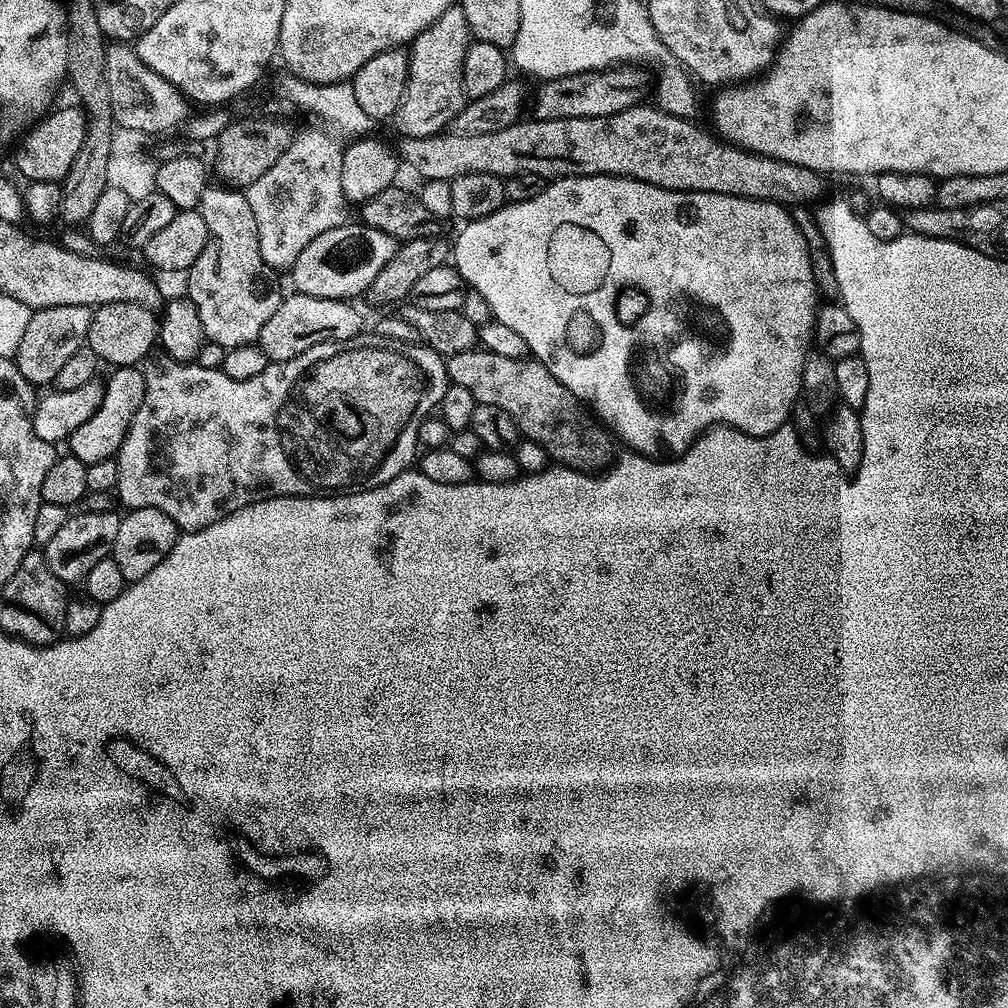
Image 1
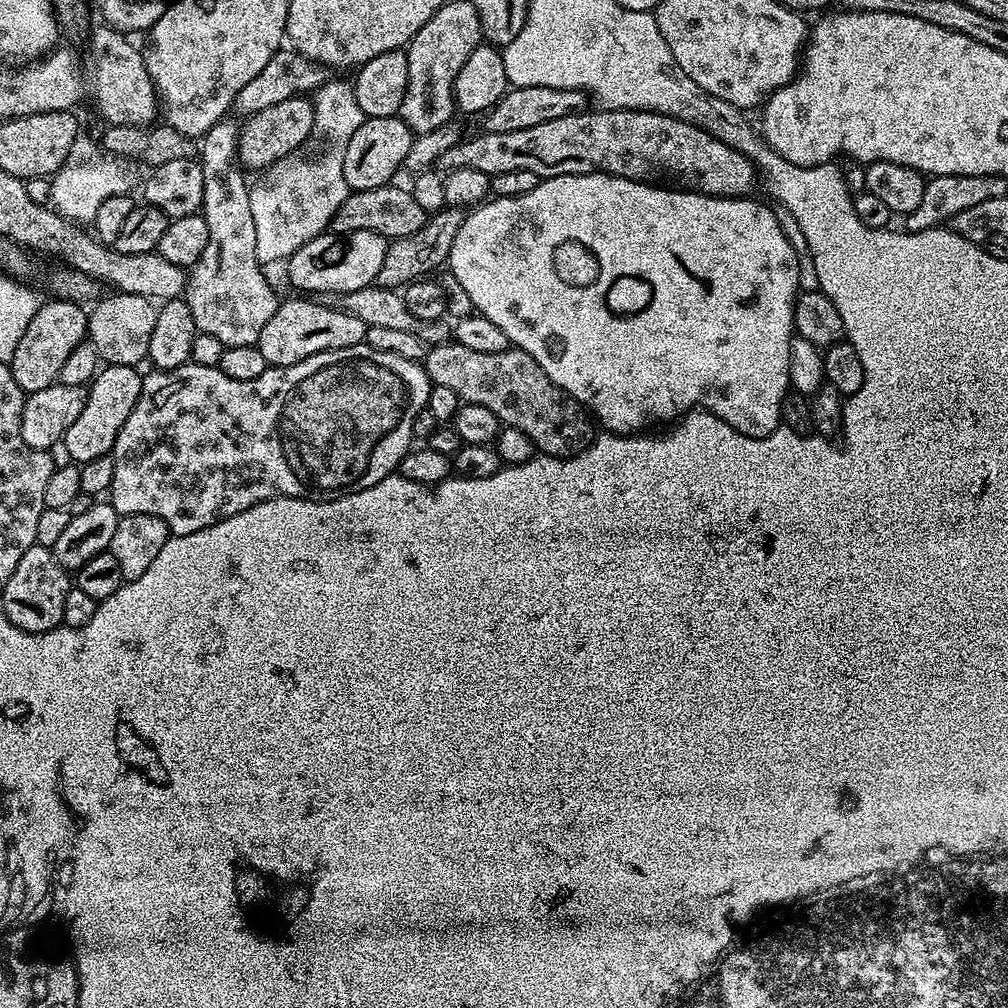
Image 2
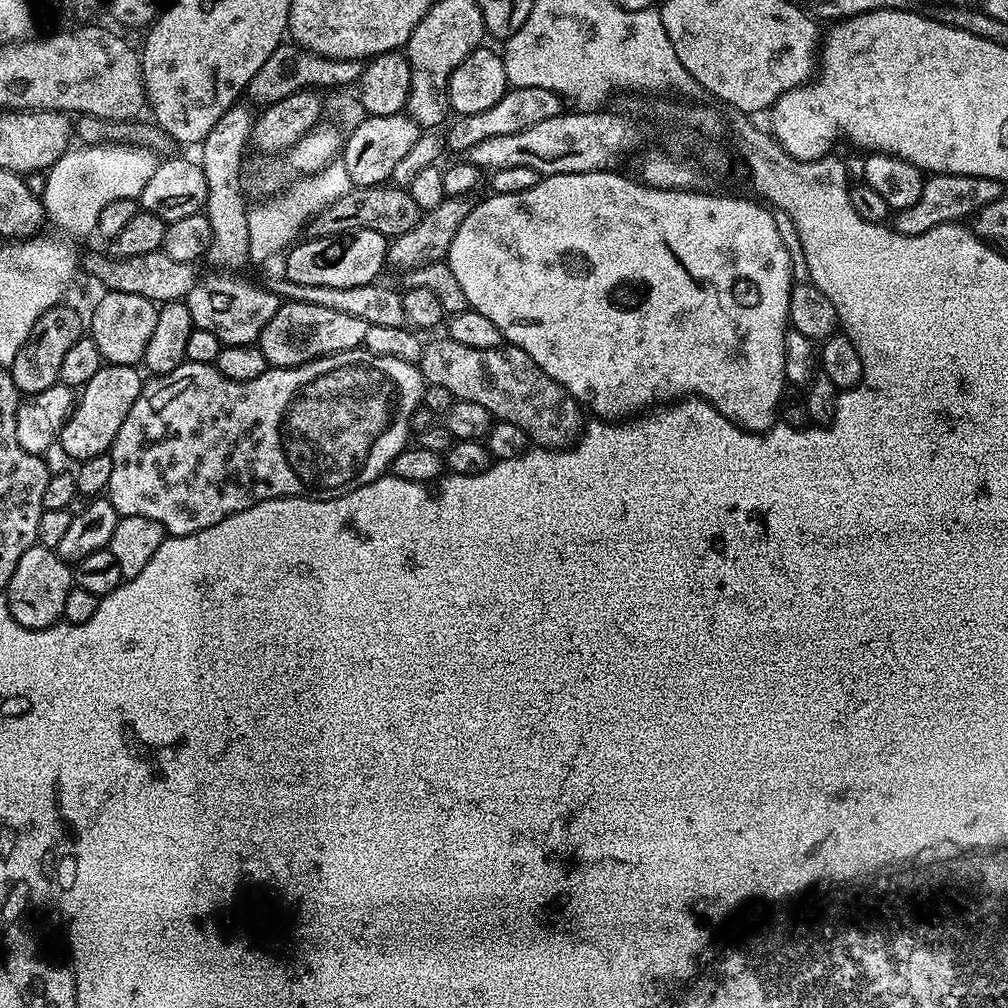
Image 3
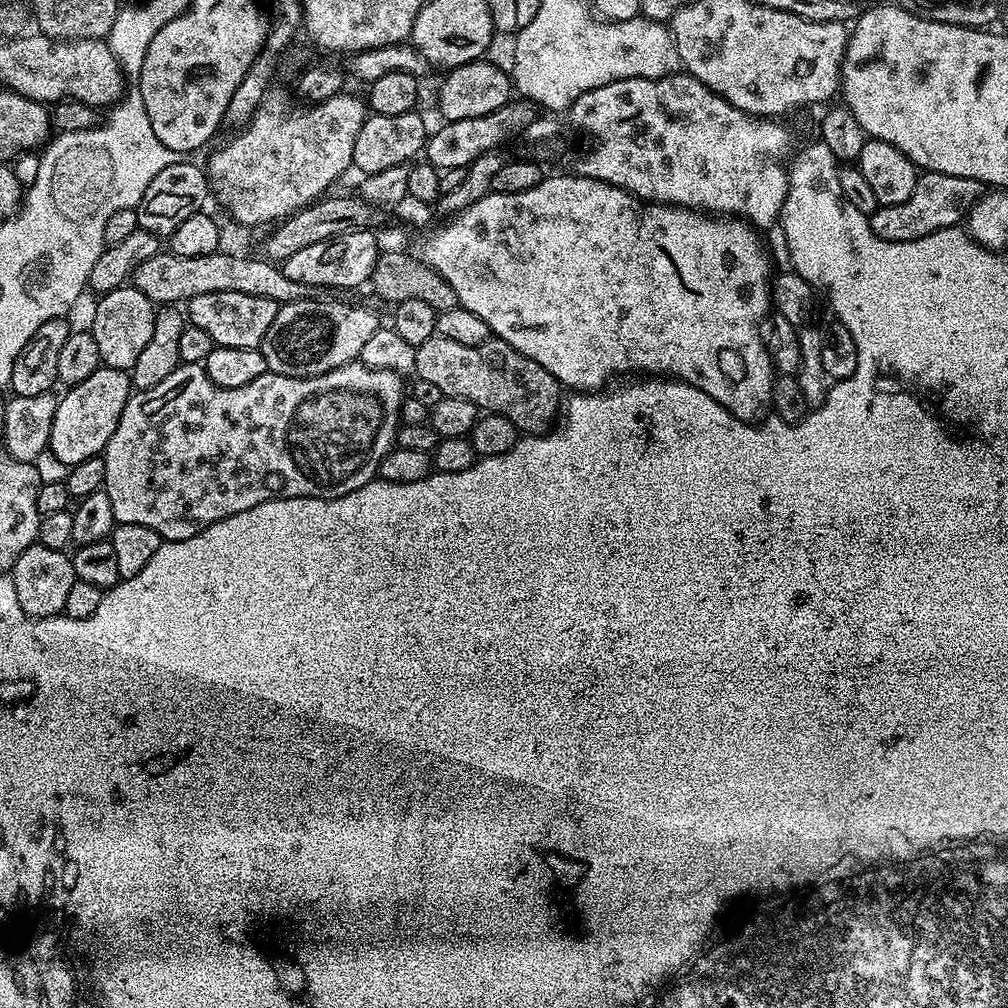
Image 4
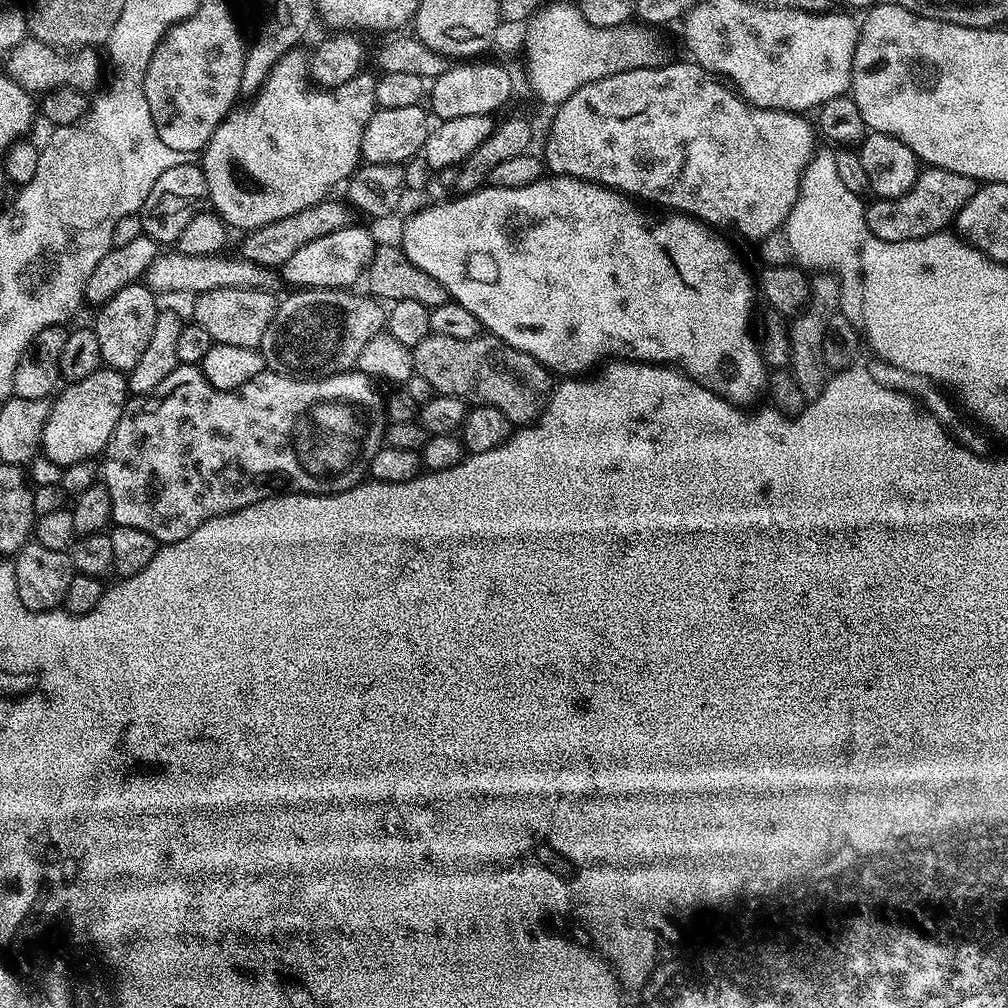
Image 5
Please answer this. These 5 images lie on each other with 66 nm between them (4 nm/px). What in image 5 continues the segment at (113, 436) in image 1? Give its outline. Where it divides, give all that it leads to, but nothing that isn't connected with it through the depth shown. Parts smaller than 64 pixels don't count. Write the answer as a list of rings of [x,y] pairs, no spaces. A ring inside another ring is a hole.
[[[101,366],[94,374],[90,374],[90,378],[82,378],[82,382],[69,384],[63,390],[65,392],[62,393],[63,391],[61,391],[51,401],[48,409],[46,426],[40,439],[42,456],[45,456],[52,464],[60,464],[59,466],[91,461],[93,458],[99,457],[107,449],[108,440],[112,437],[114,430],[118,426],[118,418],[122,414],[124,405],[130,399],[125,373],[117,372],[114,368]]]

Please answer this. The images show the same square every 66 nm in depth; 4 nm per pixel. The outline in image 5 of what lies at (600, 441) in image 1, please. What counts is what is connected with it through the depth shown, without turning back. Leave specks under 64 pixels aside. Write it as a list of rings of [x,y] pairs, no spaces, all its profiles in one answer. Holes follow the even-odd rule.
[[[491,334],[474,338],[427,336],[412,349],[415,375],[430,382],[433,393],[465,402],[494,406],[514,426],[527,426],[539,418],[552,395],[554,376],[530,354]]]

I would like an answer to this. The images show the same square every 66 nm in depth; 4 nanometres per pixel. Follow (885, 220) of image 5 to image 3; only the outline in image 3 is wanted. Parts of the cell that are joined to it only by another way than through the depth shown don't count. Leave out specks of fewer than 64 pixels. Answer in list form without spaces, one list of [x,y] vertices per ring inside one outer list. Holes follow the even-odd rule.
[[[932,174],[925,179],[922,194],[914,206],[899,209],[895,213],[894,232],[897,236],[921,236],[934,226],[955,224],[975,217],[976,213],[990,202],[1001,199],[1001,181],[982,178],[978,174]]]

